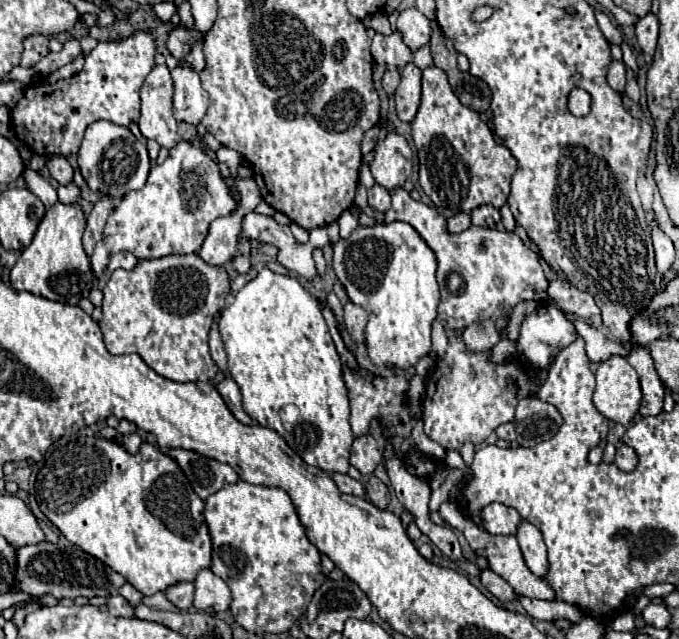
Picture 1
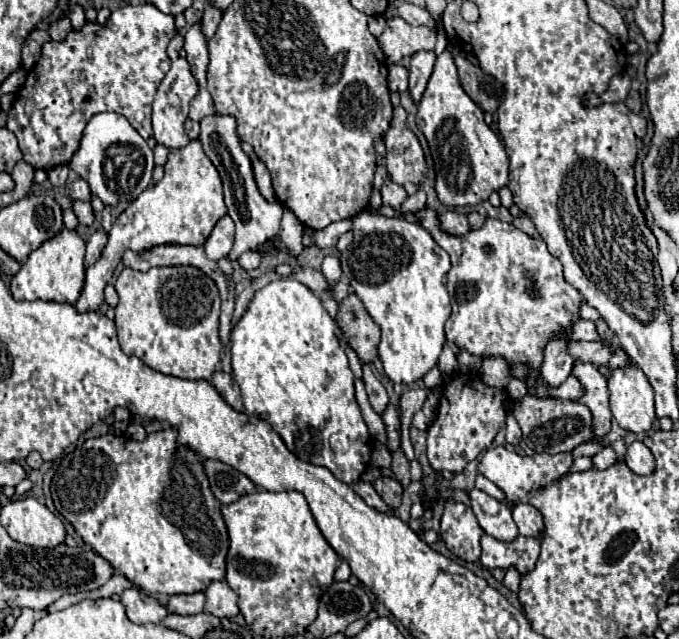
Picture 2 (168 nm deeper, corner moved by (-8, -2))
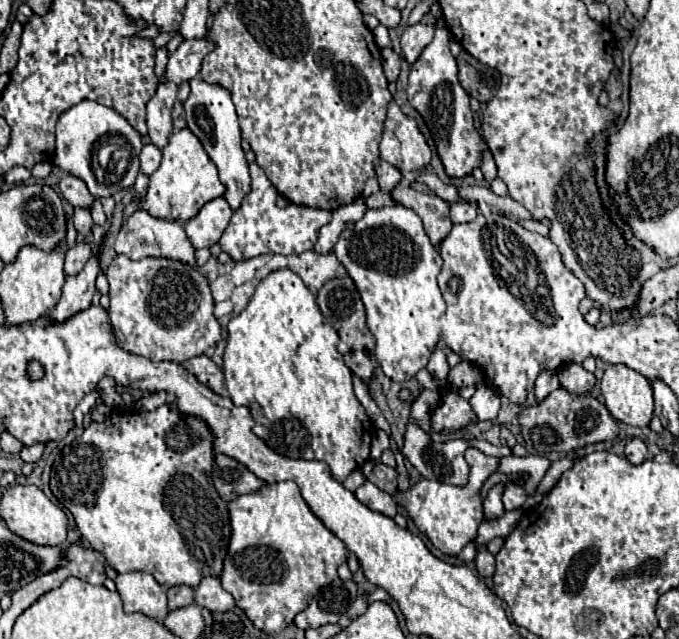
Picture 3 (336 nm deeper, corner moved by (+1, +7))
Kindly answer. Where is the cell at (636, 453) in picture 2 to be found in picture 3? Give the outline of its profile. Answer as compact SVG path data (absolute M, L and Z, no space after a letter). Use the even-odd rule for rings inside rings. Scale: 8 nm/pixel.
M628 439L626 443L626 459L632 465L640 465L648 459L648 447L642 439Z

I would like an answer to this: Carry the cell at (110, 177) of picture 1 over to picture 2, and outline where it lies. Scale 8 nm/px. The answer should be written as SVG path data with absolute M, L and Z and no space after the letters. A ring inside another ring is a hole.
M101 112L89 120L81 138L81 146L71 158L69 166L89 182L91 192L97 194L103 204L115 206L119 202L133 202L151 184L155 164L153 150L125 116L115 112Z

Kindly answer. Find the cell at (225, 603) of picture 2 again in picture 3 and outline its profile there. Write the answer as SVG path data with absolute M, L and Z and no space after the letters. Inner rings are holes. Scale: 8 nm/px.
M204 577L194 589L194 603L208 611L230 611L234 609L234 597L220 585L216 577Z

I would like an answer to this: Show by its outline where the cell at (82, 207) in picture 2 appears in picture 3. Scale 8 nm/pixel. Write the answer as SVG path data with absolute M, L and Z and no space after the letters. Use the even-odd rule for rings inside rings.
M80 207L74 209L74 217L72 217L72 221L74 221L74 227L76 227L76 231L78 231L80 235L88 235L88 233L92 231L94 221L92 221L88 209L80 209Z

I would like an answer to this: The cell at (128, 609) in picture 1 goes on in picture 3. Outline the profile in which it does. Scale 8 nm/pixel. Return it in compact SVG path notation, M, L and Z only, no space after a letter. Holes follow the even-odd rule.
M150 573L118 575L116 587L124 601L124 613L142 613L156 621L164 621L170 613L166 603L166 587L156 583Z

